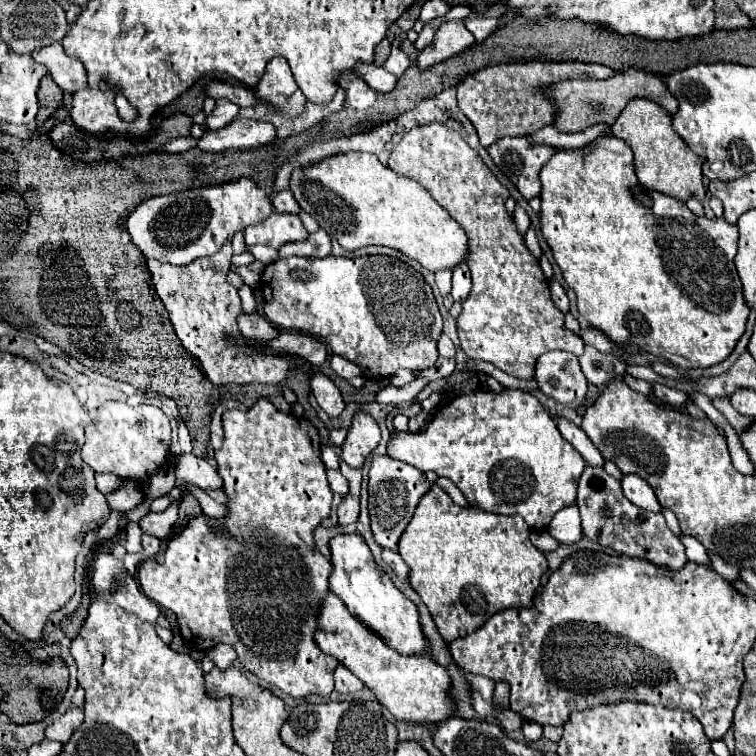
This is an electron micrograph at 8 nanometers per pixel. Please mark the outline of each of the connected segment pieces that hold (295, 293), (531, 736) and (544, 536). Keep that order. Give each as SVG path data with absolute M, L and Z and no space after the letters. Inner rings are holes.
M290 256L290 258L278 258L276 262L268 264L264 270L264 316L278 328L282 330L296 330L296 332L306 332L306 334L314 334L320 340L324 340L330 350L338 356L344 356L346 360L354 362L360 370L364 370L366 378L386 378L392 376L398 368L408 368L408 370L424 370L436 364L438 360L438 350L436 350L436 342L442 334L442 316L440 310L436 306L432 288L424 282L424 278L406 262L400 262L396 258L388 258L388 256L362 256L362 258L336 258L336 256L326 256L326 258L300 258L300 256Z
M524 720L524 724L522 724L522 732L524 732L524 738L526 738L528 742L536 742L536 740L542 738L542 726L536 724L536 722L528 722L528 720Z
M534 530L534 532L530 534L530 540L532 540L532 544L534 544L538 550L542 550L542 552L550 552L550 550L556 550L556 548L560 546L560 542L556 542L546 530Z

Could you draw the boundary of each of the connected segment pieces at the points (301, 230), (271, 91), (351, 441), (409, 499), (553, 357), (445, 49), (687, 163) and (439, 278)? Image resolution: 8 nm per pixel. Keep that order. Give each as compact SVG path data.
M272 212L266 220L248 226L244 230L244 238L246 244L264 244L264 246L280 248L286 242L306 240L308 232L296 214Z
M282 56L270 60L264 76L254 88L254 96L258 102L272 106L284 118L296 118L306 106L306 96L294 82L292 70Z
M358 412L352 420L346 442L342 444L342 460L352 468L362 468L366 456L378 444L380 444L380 428L376 420L366 412Z
M374 456L372 468L370 468L370 484L368 484L368 492L370 492L368 510L370 510L372 534L378 546L388 548L392 552L398 550L398 540L406 530L408 522L412 520L416 504L426 494L426 490L430 490L430 486L432 484L426 480L424 472L420 472L418 468L388 456Z
M562 350L546 352L536 360L534 370L534 380L546 396L562 404L582 400L586 396L588 382L582 376L578 360L572 358L572 354L566 354Z
M446 22L434 34L432 44L418 54L416 64L420 68L430 68L432 64L438 64L454 54L460 54L470 44L474 44L474 36L466 30L464 22Z
M634 98L616 118L612 126L612 134L624 140L634 152L634 166L636 176L646 188L654 188L662 194L670 194L682 202L688 198L704 200L706 190L702 182L702 164L704 158L694 154L688 144L674 132L672 116L662 108L656 106L652 100Z
M450 270L436 272L436 284L438 284L438 290L440 290L442 296L450 294L450 290L452 290L452 272Z

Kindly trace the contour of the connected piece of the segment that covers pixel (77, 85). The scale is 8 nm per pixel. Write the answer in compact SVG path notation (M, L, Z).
M54 42L50 46L34 50L32 58L38 64L44 64L48 68L50 78L64 92L82 90L82 86L86 86L86 70L84 70L84 66L78 60L72 60L70 56L66 56L60 42Z

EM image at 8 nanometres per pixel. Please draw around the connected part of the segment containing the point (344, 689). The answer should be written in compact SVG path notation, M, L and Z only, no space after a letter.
M338 664L336 672L334 672L334 682L336 682L336 690L340 694L348 694L348 692L356 692L356 690L364 688L364 684L344 664Z

